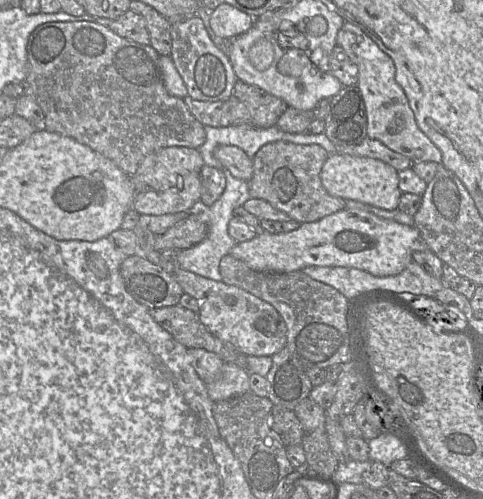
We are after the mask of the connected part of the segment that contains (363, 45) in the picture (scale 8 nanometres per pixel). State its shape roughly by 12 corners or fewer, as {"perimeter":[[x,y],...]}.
{"perimeter":[[345,21],[337,45],[358,67],[367,136],[412,164],[441,163],[395,65]]}

